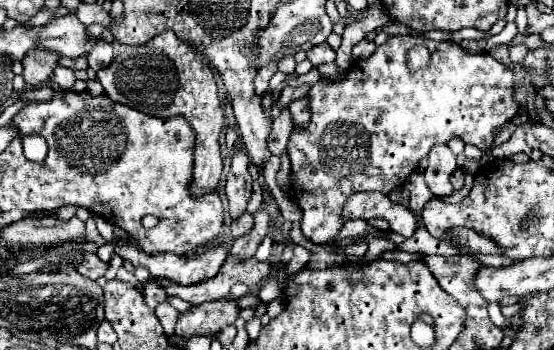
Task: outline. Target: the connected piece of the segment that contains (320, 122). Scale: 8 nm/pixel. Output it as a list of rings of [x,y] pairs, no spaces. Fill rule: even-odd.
[[[405,35],[389,37],[387,43],[377,47],[371,57],[353,61],[347,77],[319,79],[319,83],[309,91],[309,111],[309,123],[305,127],[293,125],[287,143],[291,187],[303,211],[303,235],[313,243],[329,243],[331,237],[343,227],[339,213],[351,193],[391,193],[405,183],[433,145],[447,143],[453,137],[461,137],[465,143],[477,145],[483,151],[489,149],[501,125],[511,121],[521,111],[521,103],[515,99],[515,71],[511,65],[493,59],[489,53],[469,53],[457,43],[433,41],[421,35]],[[419,43],[429,47],[431,65],[425,71],[411,73],[405,63],[405,51]]]

